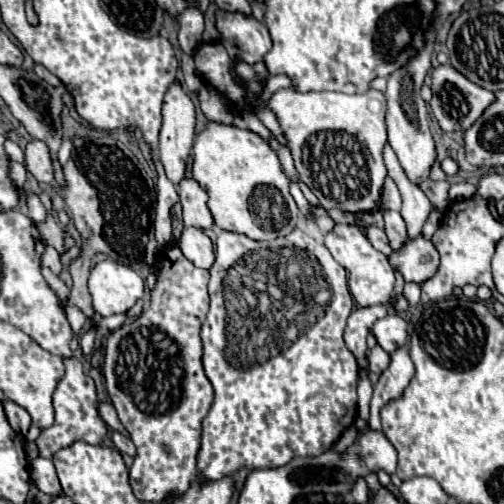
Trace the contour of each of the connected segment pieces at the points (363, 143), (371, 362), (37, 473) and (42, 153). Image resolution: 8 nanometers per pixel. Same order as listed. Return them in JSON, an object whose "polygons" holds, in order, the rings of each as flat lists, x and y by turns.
{"polygons":[[[288,87,274,93,270,107,290,143,300,179,312,189,322,207,348,213,364,213,380,207,380,191,388,175,382,159,384,145,388,143,384,93,376,89,362,95,338,91,298,93]],[[376,345,376,347,370,351,370,355,368,355,368,369,370,369,370,373,380,375,380,373,388,367,388,363,390,363,390,355,388,355,382,347]],[[36,457,32,463,30,463,30,477,34,481,34,485,54,497,54,493,60,493,58,489,58,477,56,477,56,469,52,465,50,459,44,459,44,457]],[[30,141,26,147,26,169,40,181,40,183,52,183,52,161,48,147,42,141]]]}

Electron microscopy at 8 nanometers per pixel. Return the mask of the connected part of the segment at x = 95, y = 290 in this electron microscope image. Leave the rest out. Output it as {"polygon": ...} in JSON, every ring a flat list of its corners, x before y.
{"polygon":[[100,261,90,271,88,289,94,311,108,317,126,313,144,295,144,279,122,263]]}

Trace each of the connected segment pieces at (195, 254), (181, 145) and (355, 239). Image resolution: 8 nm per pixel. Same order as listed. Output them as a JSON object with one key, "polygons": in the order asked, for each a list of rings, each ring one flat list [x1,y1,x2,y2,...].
{"polygons":[[[186,227,182,231,182,237,178,241,178,247,184,253,184,257,190,259,196,267,210,269,210,265,214,263,214,247,212,247,212,241,200,229]],[[174,81,170,85,170,89,164,95,164,103,162,103,162,127,160,127,160,137,158,137,158,149,160,149,160,161,166,169,166,177,178,185,184,177,184,169,186,169,186,161,190,157,190,149,194,143,194,103,190,99,190,95,186,93,184,85,180,81]],[[336,223,336,227,326,235,324,245,332,253,332,257,346,269,348,289,350,289,350,293,358,305,362,305,362,307,382,305,382,303,388,303,392,299,394,283,396,283,394,271,392,271,388,259,372,247,370,239,360,231,360,227]]]}

